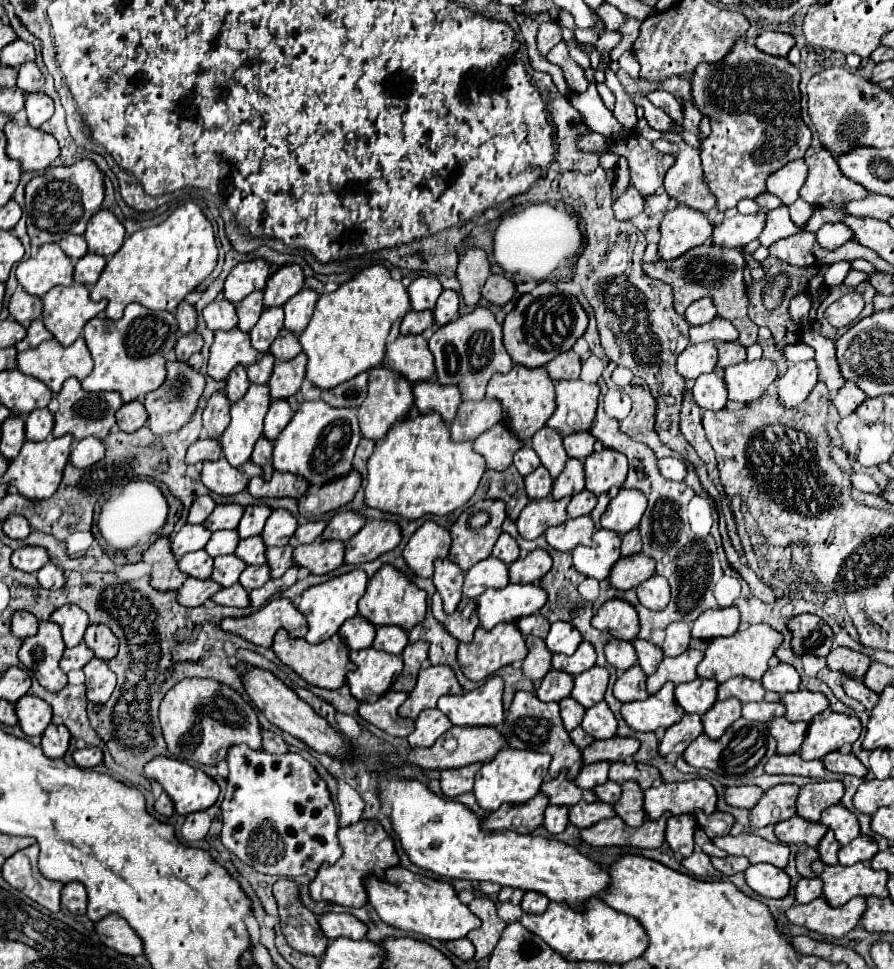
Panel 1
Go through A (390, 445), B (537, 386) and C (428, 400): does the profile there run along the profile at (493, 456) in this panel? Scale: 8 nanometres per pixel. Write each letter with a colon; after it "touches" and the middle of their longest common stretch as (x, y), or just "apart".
A: touches (479, 454)
B: touches (512, 431)
C: apart

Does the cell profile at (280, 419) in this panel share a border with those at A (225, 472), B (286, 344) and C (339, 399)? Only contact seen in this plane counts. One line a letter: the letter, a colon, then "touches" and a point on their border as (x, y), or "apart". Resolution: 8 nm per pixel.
A: apart
B: apart
C: apart

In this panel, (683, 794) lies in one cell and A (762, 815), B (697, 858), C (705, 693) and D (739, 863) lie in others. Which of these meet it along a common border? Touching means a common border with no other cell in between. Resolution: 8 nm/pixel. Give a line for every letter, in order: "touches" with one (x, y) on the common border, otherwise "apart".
A: apart
B: apart
C: apart
D: apart

